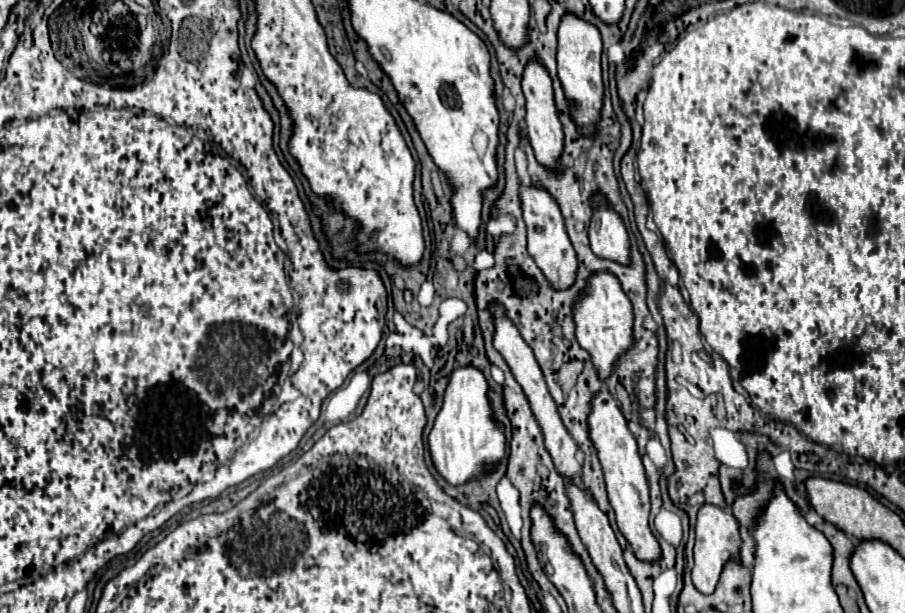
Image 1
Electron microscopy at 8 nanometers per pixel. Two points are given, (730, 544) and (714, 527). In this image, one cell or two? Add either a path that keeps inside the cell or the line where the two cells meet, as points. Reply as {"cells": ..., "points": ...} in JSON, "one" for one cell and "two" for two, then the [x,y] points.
{"cells":"one","points":[[717,540]]}

